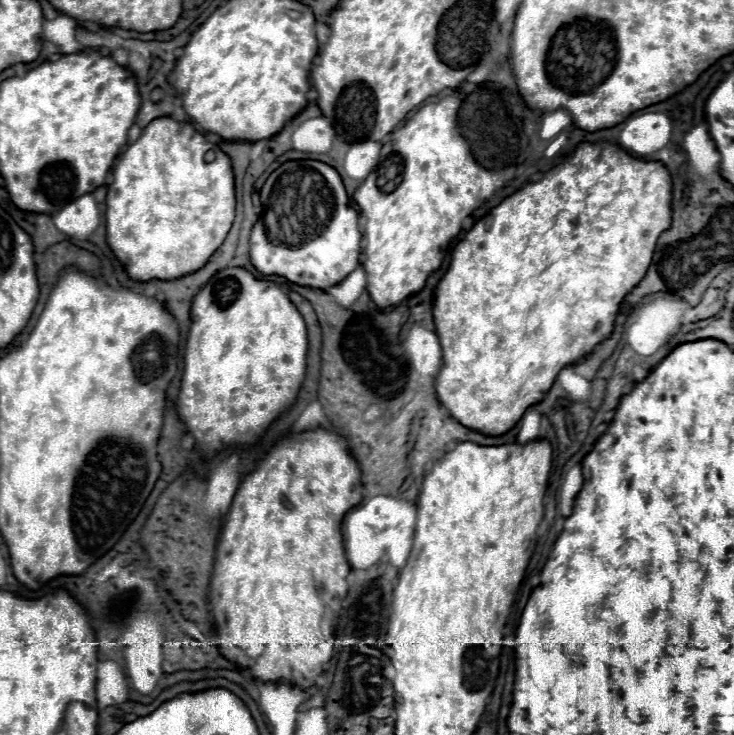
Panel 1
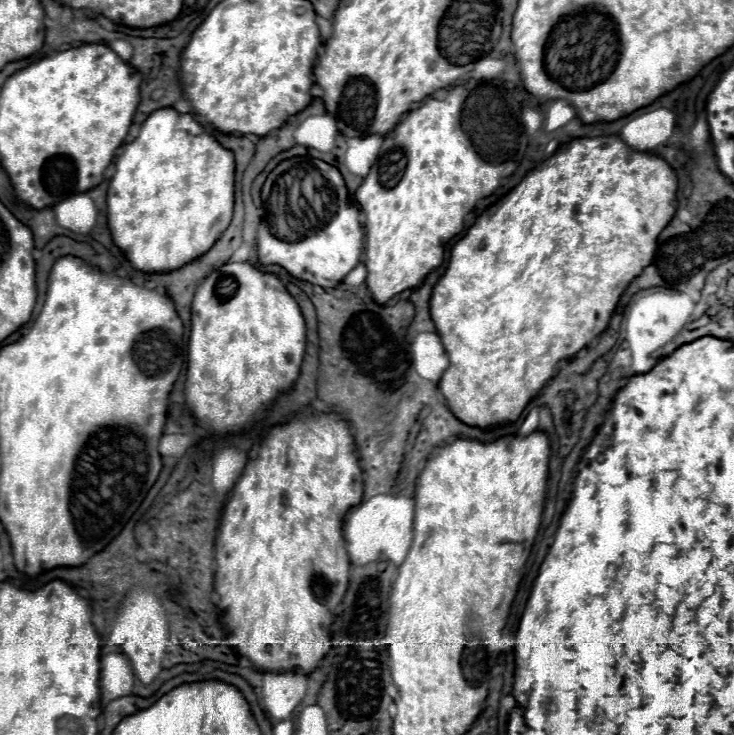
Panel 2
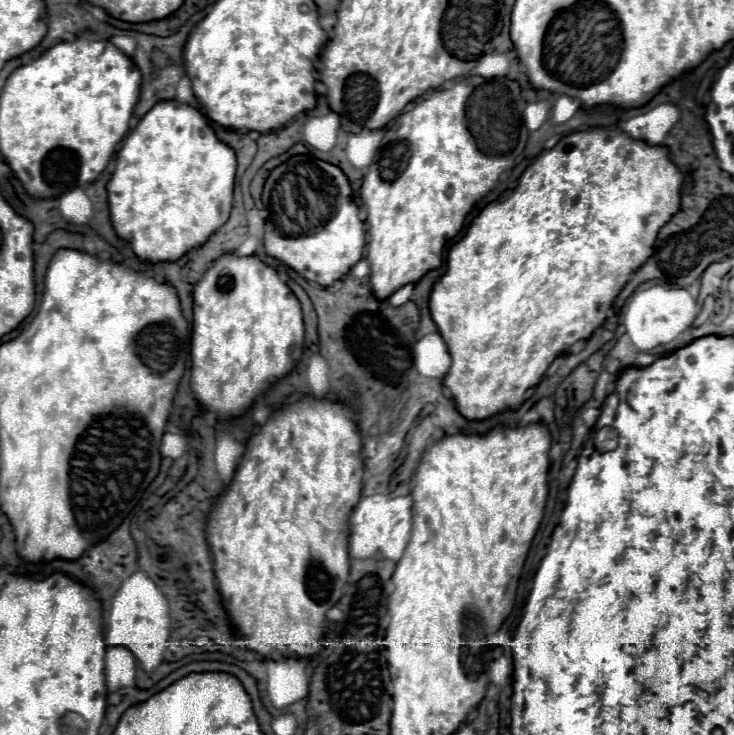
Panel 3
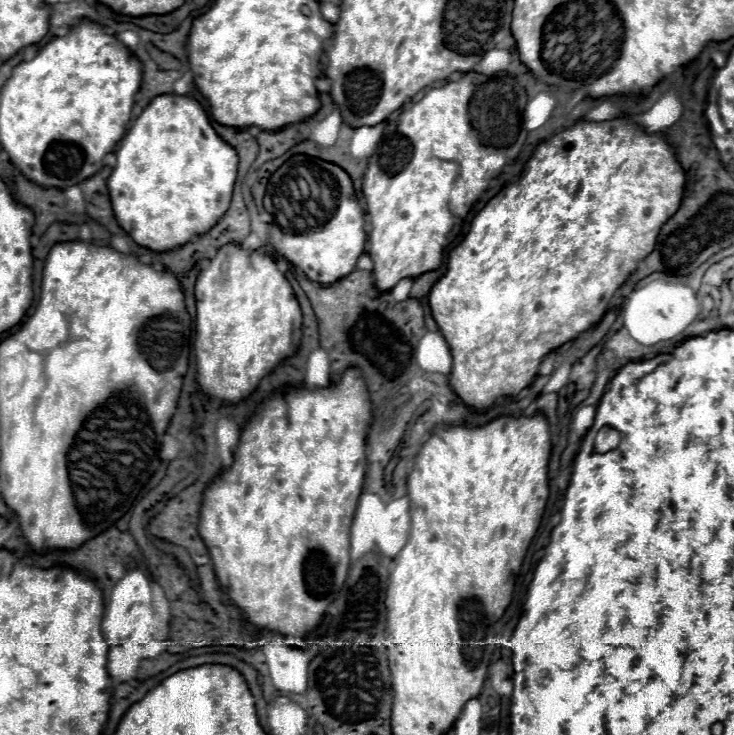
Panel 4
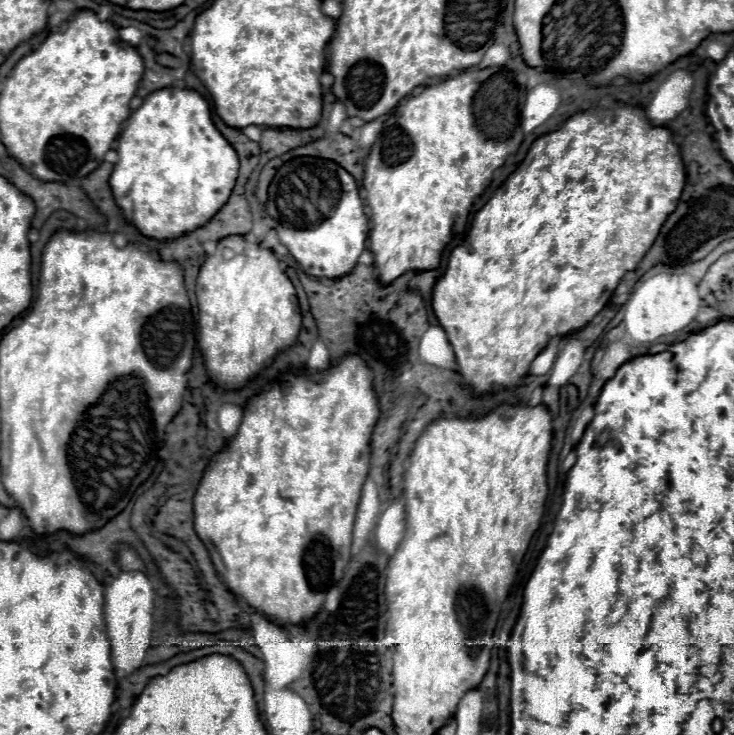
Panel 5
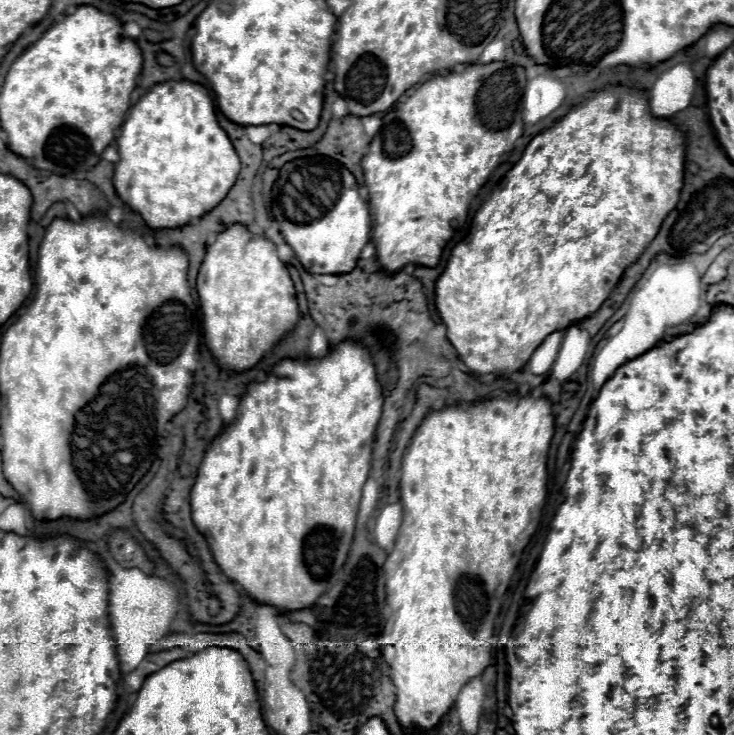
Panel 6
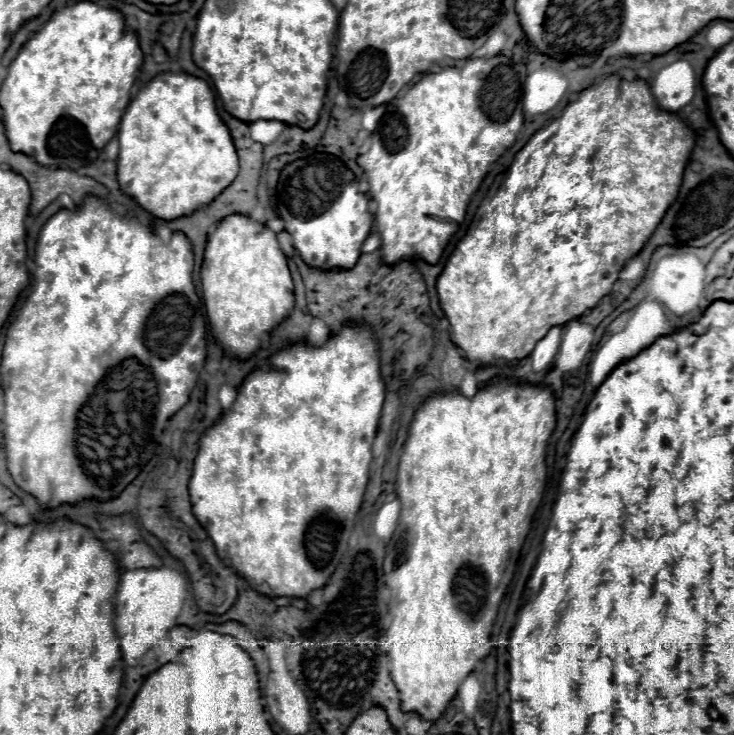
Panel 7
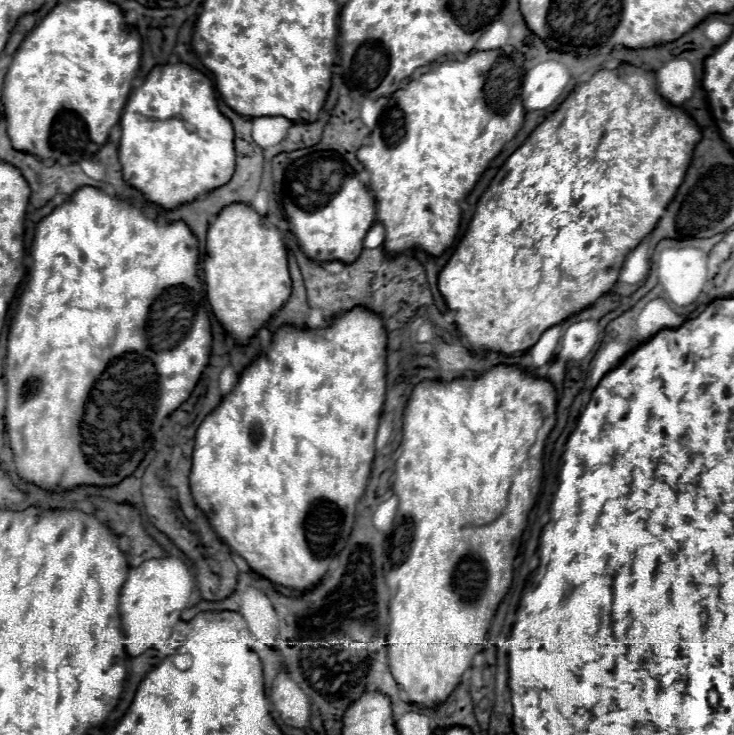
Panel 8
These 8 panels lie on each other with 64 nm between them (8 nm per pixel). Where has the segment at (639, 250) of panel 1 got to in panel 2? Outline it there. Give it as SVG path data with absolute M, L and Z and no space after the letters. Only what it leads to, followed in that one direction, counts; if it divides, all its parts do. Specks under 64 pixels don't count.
M618 136L604 138L576 138L570 144L564 144L556 150L552 158L548 158L538 170L532 170L510 194L506 194L498 206L490 206L468 230L468 234L454 244L448 260L446 274L438 280L430 298L430 314L436 324L436 334L440 336L444 350L448 352L450 366L444 376L438 380L438 390L446 398L450 412L468 426L478 428L498 428L508 422L516 422L530 400L534 400L540 390L546 386L562 360L574 358L582 348L586 348L598 334L602 334L612 318L612 312L622 296L622 292L630 286L630 282L640 276L640 272L652 262L658 234L670 224L676 212L676 174L666 160L660 156L652 156L646 152L636 152L628 148Z

